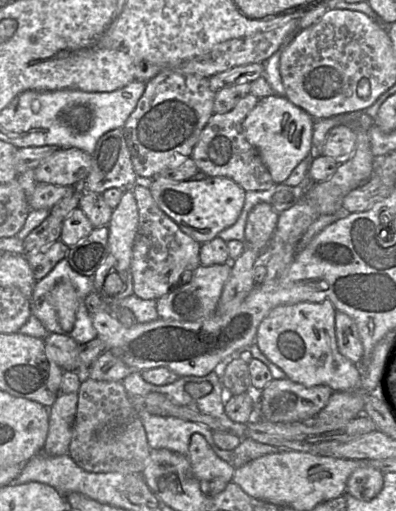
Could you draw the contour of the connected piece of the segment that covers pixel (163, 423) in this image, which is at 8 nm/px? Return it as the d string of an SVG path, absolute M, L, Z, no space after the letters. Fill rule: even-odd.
M137 411L137 414L144 426L150 449L165 448L187 455L191 436L200 434L220 459L232 465L233 451L220 449L213 440L213 431L204 424L147 411Z

